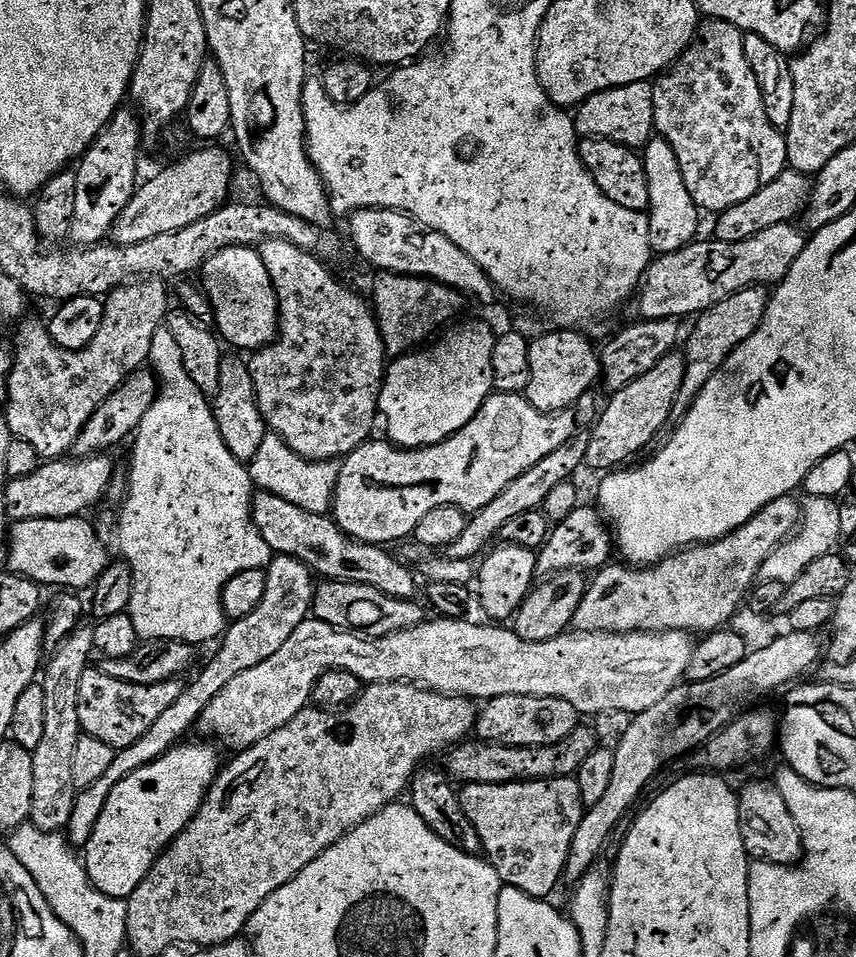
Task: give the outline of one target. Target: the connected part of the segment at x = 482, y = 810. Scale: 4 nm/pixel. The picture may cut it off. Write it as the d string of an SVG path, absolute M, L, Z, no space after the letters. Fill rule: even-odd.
M555 776L552 780L518 780L514 784L464 784L458 792L466 818L474 822L483 855L500 875L501 885L517 888L531 896L551 897L551 892L565 879L564 867L570 858L570 846L582 822L586 805L576 779Z

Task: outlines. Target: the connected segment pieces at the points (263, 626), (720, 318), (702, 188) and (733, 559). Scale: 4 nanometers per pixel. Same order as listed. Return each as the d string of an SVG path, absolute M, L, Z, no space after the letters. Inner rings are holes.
M273 555L272 563L266 569L266 594L262 594L262 602L258 602L258 610L254 614L246 614L246 618L231 621L227 625L226 631L219 641L220 649L216 652L216 657L193 678L184 684L182 694L178 694L178 702L170 706L128 748L121 748L117 751L114 762L110 762L110 767L106 769L106 774L94 782L94 786L83 789L77 795L74 802L74 814L70 814L70 822L66 829L69 844L77 850L82 850L90 842L90 834L94 834L94 826L98 826L98 818L104 809L106 798L110 798L110 790L122 782L134 770L142 766L154 763L158 758L162 758L185 739L184 736L191 728L195 729L200 723L200 716L210 704L222 692L230 681L238 678L238 674L243 674L246 670L251 670L254 666L259 666L261 662L266 662L273 654L278 654L282 646L302 626L304 620L309 619L312 610L312 599L316 593L314 587L314 573L311 568L302 561L292 556Z
M767 287L743 288L730 294L730 298L718 302L718 306L710 306L710 310L695 317L693 324L696 325L693 326L689 336L687 333L686 343L682 348L684 361L688 365L686 366L686 378L682 378L682 390L674 402L673 421L683 420L684 415L692 409L692 404L698 398L698 394L702 394L702 386L706 386L706 382L710 382L712 375L722 367L726 358L730 358L730 354L734 354L736 347L746 338L750 338L750 334L754 334L754 330L758 330L768 309L769 299L770 292Z
M705 19L697 28L692 45L671 68L655 77L652 84L656 132L659 139L670 142L678 157L678 166L682 166L686 190L690 190L690 198L694 198L696 207L705 213L719 214L730 206L738 206L738 202L746 202L746 198L754 198L762 186L774 182L774 178L788 167L785 133L766 118L758 78L752 64L746 62L744 37L745 33L730 22Z
M795 495L783 496L782 498L774 498L774 502L767 504L765 508L758 514L754 514L754 518L750 518L740 528L734 530L721 537L720 540L714 540L708 544L694 544L691 546L681 547L679 550L667 555L663 560L658 561L651 566L629 566L627 563L617 562L609 563L607 566L599 569L595 573L596 576L584 589L584 597L580 600L578 610L572 619L575 631L577 632L687 632L689 634L707 634L715 629L725 627L729 623L728 619L735 614L740 608L740 603L745 603L746 597L751 593L754 585L757 583L760 571L762 570L762 562L766 562L766 558L770 558L770 554L783 544L789 536L797 531L802 515L802 504Z

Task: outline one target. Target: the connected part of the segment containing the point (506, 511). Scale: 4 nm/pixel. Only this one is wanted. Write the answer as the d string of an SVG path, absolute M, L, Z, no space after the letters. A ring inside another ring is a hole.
M577 430L570 442L562 442L562 446L558 446L558 450L553 450L551 454L546 454L546 458L538 462L538 466L530 466L530 470L526 470L522 478L514 478L514 482L510 482L510 486L506 486L506 490L502 490L502 494L498 494L494 502L489 502L487 506L482 506L482 510L471 513L466 530L462 530L462 535L450 542L446 556L450 559L475 561L475 556L479 557L489 547L488 542L499 537L506 522L511 522L518 514L526 514L526 510L543 509L550 490L555 490L561 482L572 480L575 472L585 467L587 445L588 432Z

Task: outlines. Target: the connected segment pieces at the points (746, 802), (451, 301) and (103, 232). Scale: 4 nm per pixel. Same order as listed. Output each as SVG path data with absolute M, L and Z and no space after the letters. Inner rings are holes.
M752 780L744 789L739 789L738 799L742 842L749 857L771 864L795 865L801 859L804 843L800 837L798 822L794 822L794 814L790 814L790 806L786 806L786 801L782 799L775 783Z
M380 272L377 277L372 284L370 304L376 314L376 323L380 325L385 353L392 358L419 349L425 342L431 341L441 331L439 328L443 324L451 325L457 319L455 316L463 310L466 303L461 293L436 280L426 280L423 276Z
M124 106L115 112L111 122L78 161L75 169L78 187L70 237L71 243L76 243L73 245L96 246L107 241L112 235L112 227L116 225L117 218L122 210L126 210L137 190L136 162L140 158L139 148L142 148L142 125L139 115L129 108Z

